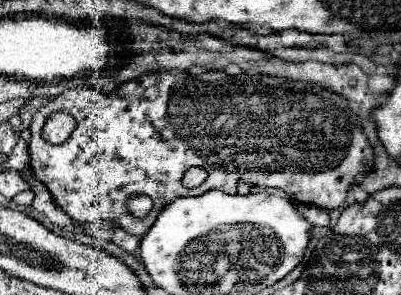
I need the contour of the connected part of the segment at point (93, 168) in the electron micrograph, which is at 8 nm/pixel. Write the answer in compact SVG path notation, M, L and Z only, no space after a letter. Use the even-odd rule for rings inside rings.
M155 71L123 83L109 95L89 87L69 89L39 107L33 115L29 155L33 177L47 187L53 201L73 221L99 223L105 219L137 237L143 237L151 229L153 221L169 201L201 195L209 189L221 189L233 195L237 193L239 183L277 187L297 203L331 211L345 203L351 185L355 185L359 175L369 173L375 163L373 145L365 137L359 117L351 111L347 99L333 93L329 87L267 75L227 75L221 71L205 71L201 75ZM55 111L65 111L77 119L77 129L61 145L51 145L41 137L45 119ZM191 167L205 169L207 181L199 187L187 189L181 179ZM131 195L149 195L153 199L153 209L145 219L135 219L127 211L127 199Z

